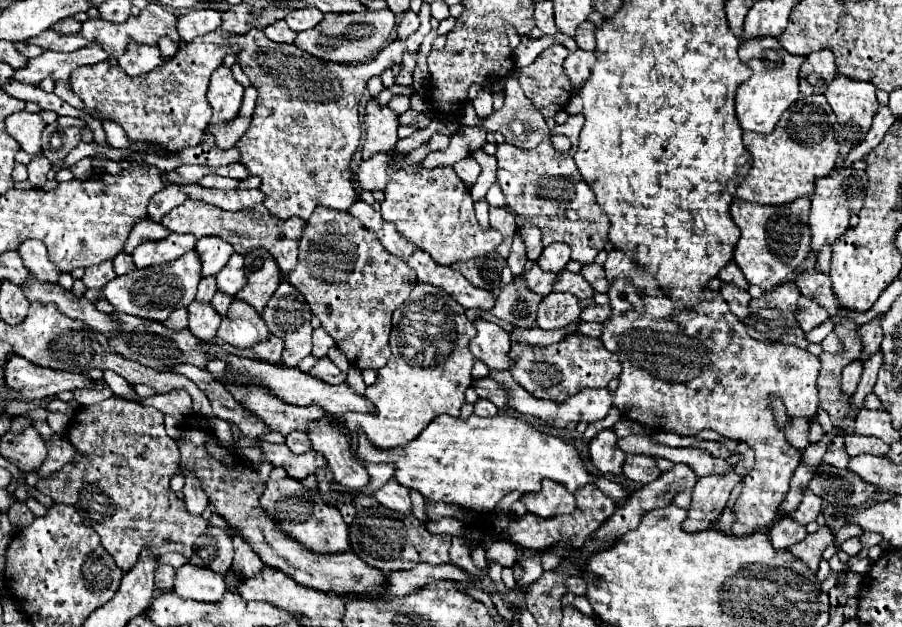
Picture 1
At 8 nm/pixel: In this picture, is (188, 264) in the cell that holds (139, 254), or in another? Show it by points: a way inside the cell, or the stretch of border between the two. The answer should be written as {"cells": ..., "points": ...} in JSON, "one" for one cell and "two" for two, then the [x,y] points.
{"cells":"two","points":[[137,269],[173,262],[174,260],[180,258],[180,256],[183,256],[184,254],[190,252],[190,250],[195,249]]}

